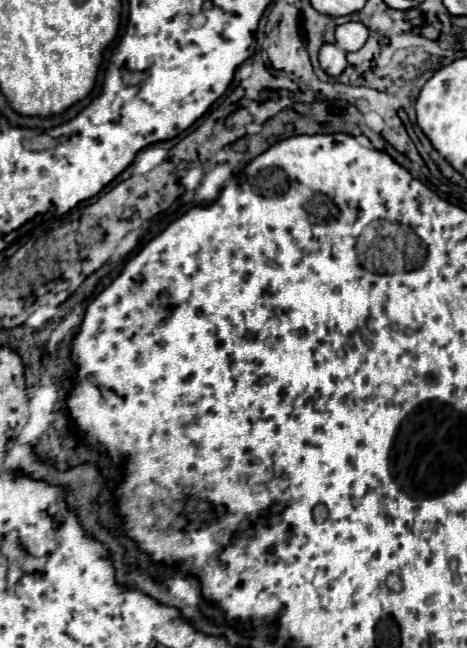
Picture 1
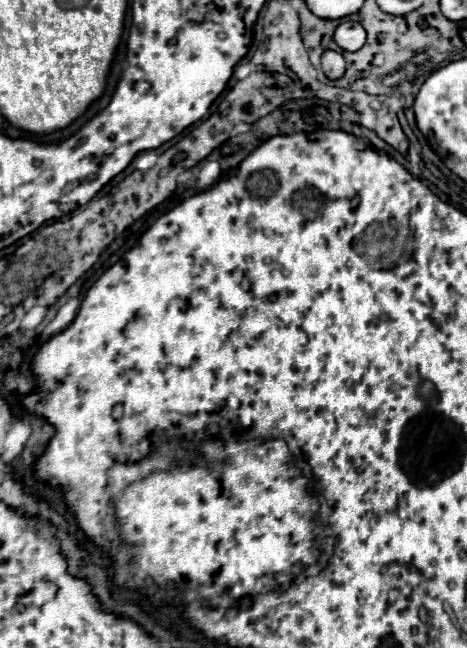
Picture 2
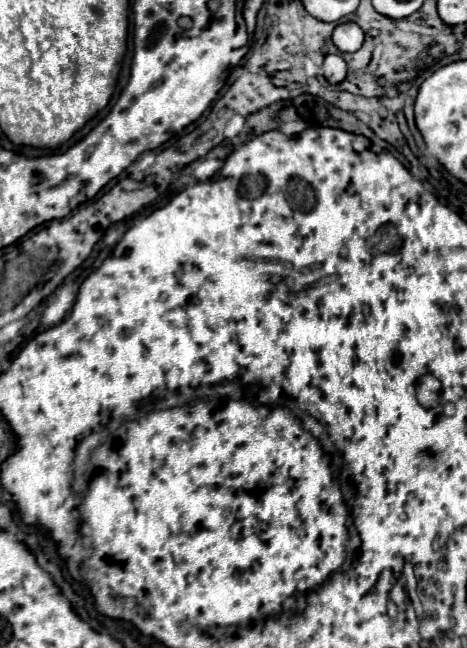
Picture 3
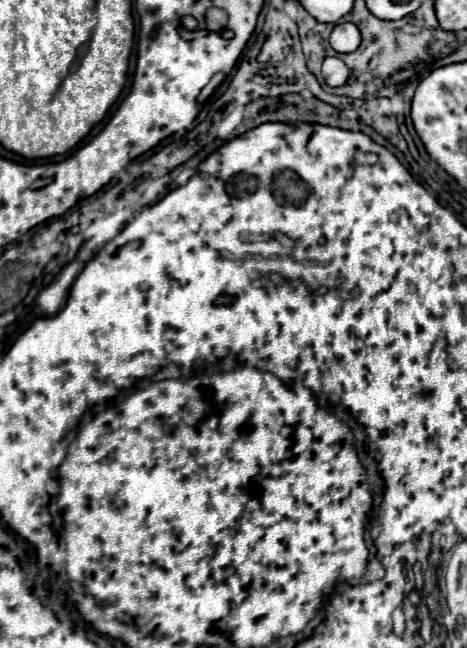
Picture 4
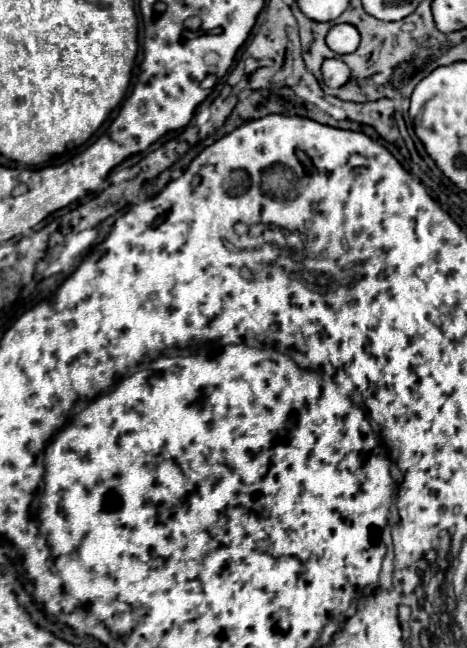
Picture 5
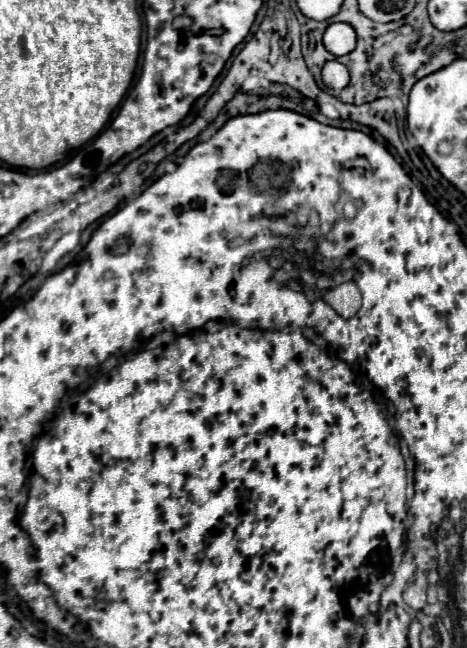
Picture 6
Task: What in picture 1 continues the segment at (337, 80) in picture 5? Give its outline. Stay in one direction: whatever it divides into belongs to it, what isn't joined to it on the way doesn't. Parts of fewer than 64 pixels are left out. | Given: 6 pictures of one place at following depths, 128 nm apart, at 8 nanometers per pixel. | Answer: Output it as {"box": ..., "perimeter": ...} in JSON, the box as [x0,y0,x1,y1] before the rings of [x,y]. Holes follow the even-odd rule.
{"box":[320,44,346,76],"perimeter":[[[324,44],[320,48],[320,68],[328,76],[340,76],[346,66],[346,52],[342,48],[338,48],[336,44]]]}

